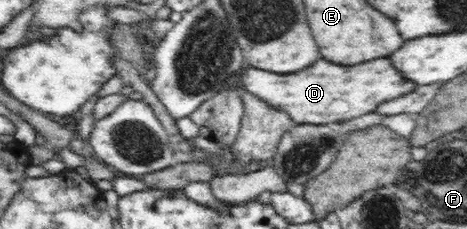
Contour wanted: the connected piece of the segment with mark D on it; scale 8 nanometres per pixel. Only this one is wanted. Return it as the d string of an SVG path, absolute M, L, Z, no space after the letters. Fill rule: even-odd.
M388 58L370 60L358 66L340 66L328 60L316 62L308 70L300 70L300 74L268 74L266 70L248 68L242 78L244 89L252 94L260 94L259 98L272 102L272 107L288 110L295 123L326 125L331 122L342 123L358 116L372 112L378 104L386 100L394 100L404 96L416 88L414 82L404 80L390 64Z

